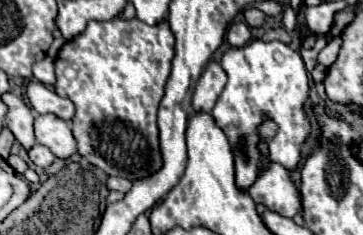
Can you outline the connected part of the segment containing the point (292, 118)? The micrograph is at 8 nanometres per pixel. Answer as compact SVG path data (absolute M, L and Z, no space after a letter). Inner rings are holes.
M250 40L242 48L228 48L222 54L220 66L224 68L228 82L218 96L218 102L212 110L212 118L216 126L226 134L232 154L234 154L234 172L236 172L236 188L244 188L244 192L256 182L260 168L268 164L282 164L288 172L294 172L300 164L302 144L308 140L312 132L310 118L304 110L308 102L308 72L298 52L294 52L288 44L282 42L264 42ZM264 120L272 120L278 130L274 138L268 140L268 154L264 156L258 148L260 134L258 126Z

